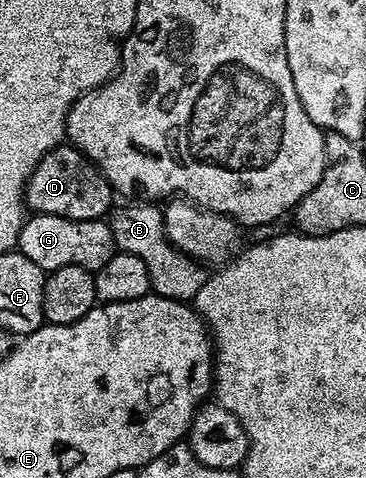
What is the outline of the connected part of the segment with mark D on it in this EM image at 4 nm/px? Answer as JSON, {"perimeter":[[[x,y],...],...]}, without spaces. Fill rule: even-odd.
{"perimeter":[[[71,145],[50,149],[30,173],[26,188],[26,207],[38,215],[67,219],[104,219],[113,210],[114,192],[97,167]]]}

